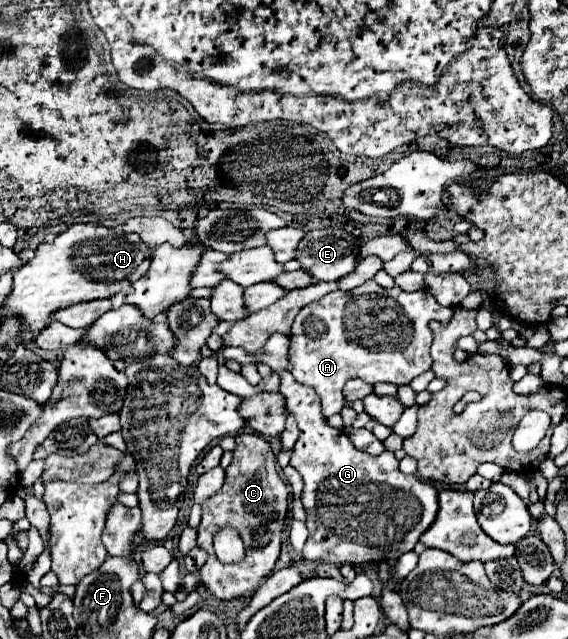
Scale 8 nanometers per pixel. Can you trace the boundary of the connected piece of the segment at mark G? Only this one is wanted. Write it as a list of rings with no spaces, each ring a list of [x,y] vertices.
[[[277,371],[281,377],[281,395],[287,401],[287,409],[295,415],[301,435],[293,447],[291,467],[299,471],[305,481],[303,487],[303,507],[307,511],[307,529],[309,539],[303,547],[303,557],[307,563],[381,563],[397,561],[403,553],[413,551],[419,537],[431,527],[439,511],[439,491],[417,479],[415,475],[405,475],[399,471],[399,461],[391,451],[383,451],[379,457],[371,457],[353,447],[349,437],[341,429],[333,429],[321,413],[319,395],[313,387],[301,385],[293,379],[289,371]]]

